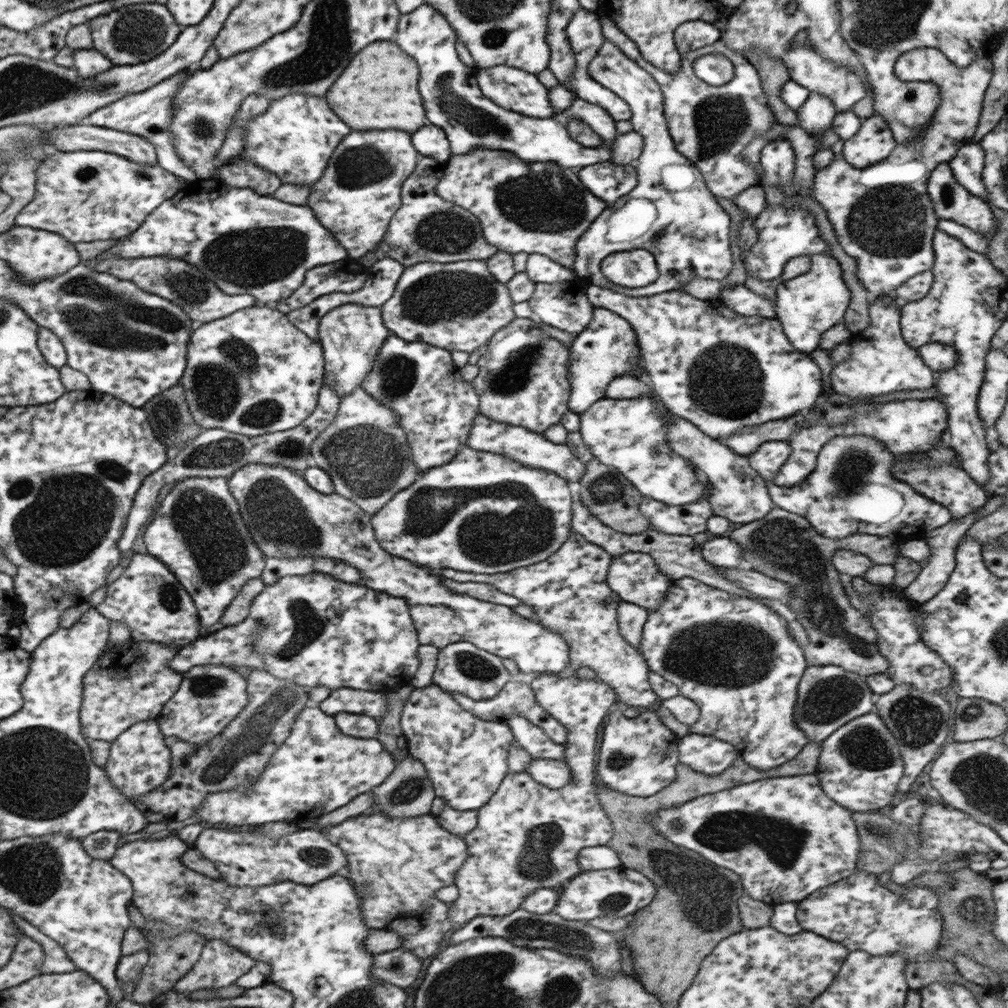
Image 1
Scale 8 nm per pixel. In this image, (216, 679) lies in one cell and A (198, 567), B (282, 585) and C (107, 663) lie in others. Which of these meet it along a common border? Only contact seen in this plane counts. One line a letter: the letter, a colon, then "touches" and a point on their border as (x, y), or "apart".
A: apart
B: touches (208, 663)
C: touches (171, 696)

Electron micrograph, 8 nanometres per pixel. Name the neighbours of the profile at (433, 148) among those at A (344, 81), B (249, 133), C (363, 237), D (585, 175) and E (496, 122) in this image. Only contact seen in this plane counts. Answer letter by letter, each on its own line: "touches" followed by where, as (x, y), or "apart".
A: touches (418, 128)
B: apart
C: touches (412, 146)
D: apart
E: touches (444, 135)

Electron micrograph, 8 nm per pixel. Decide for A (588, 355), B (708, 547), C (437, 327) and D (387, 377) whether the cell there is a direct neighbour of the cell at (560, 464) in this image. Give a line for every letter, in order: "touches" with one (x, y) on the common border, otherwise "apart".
A: apart
B: apart
C: apart
D: touches (469, 428)

